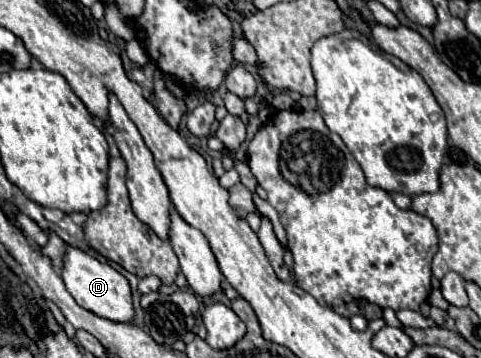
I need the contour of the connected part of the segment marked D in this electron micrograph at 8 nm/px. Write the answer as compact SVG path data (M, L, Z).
M67 247L61 277L65 281L67 291L73 295L73 299L81 307L87 307L87 311L95 311L95 315L103 315L103 319L111 319L115 323L133 323L135 311L133 311L129 281L121 273L117 273L111 265L89 257L81 249Z

